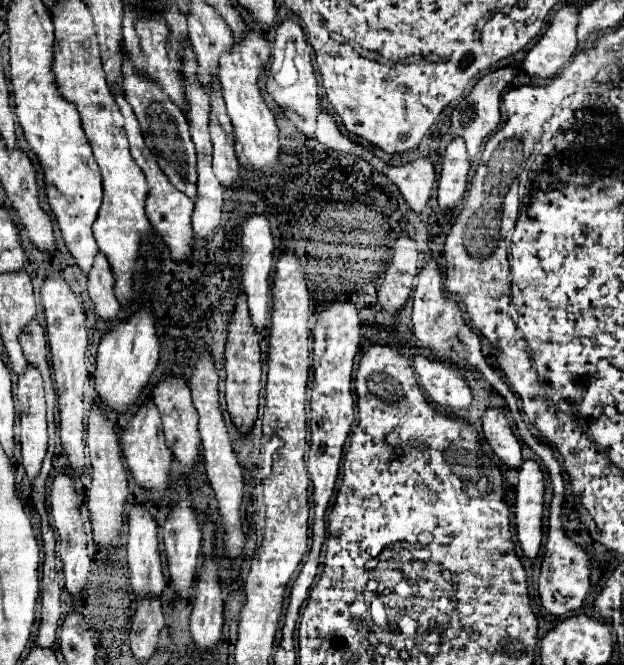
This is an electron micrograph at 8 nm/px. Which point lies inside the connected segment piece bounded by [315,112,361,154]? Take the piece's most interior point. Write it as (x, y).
(328, 133)

